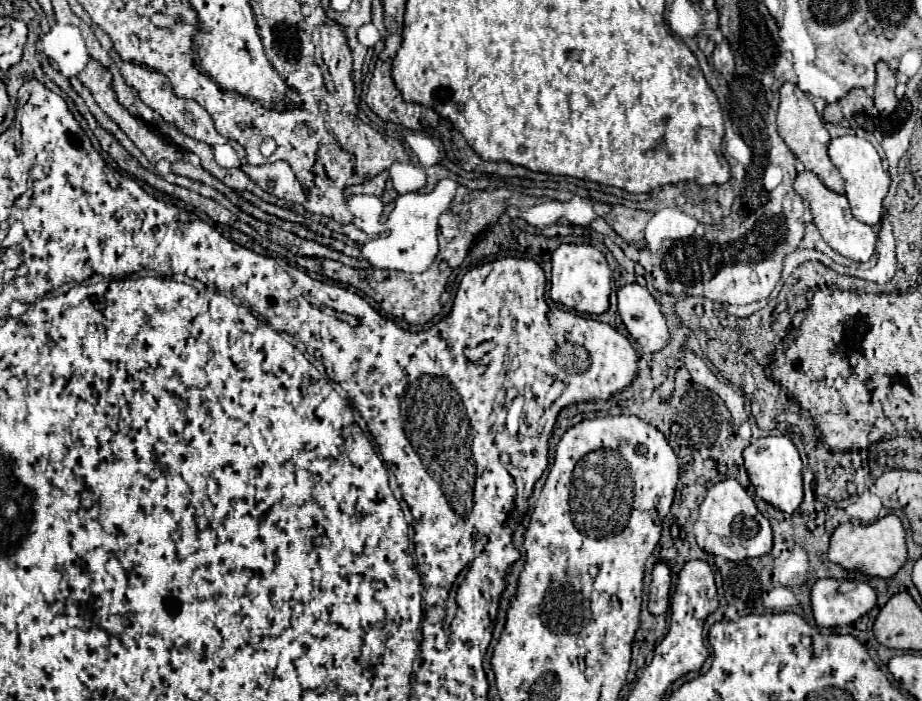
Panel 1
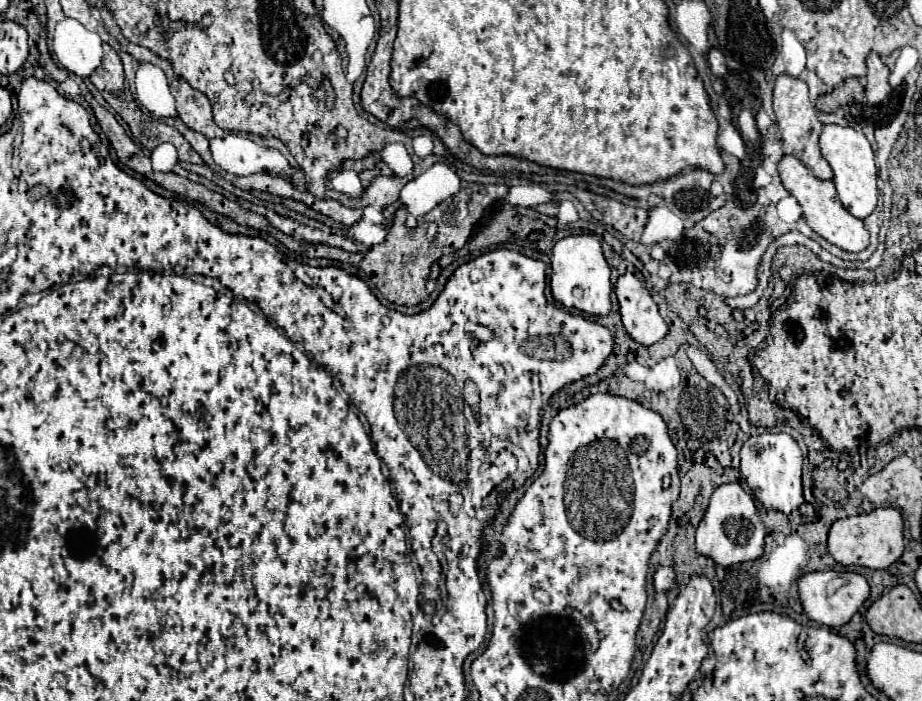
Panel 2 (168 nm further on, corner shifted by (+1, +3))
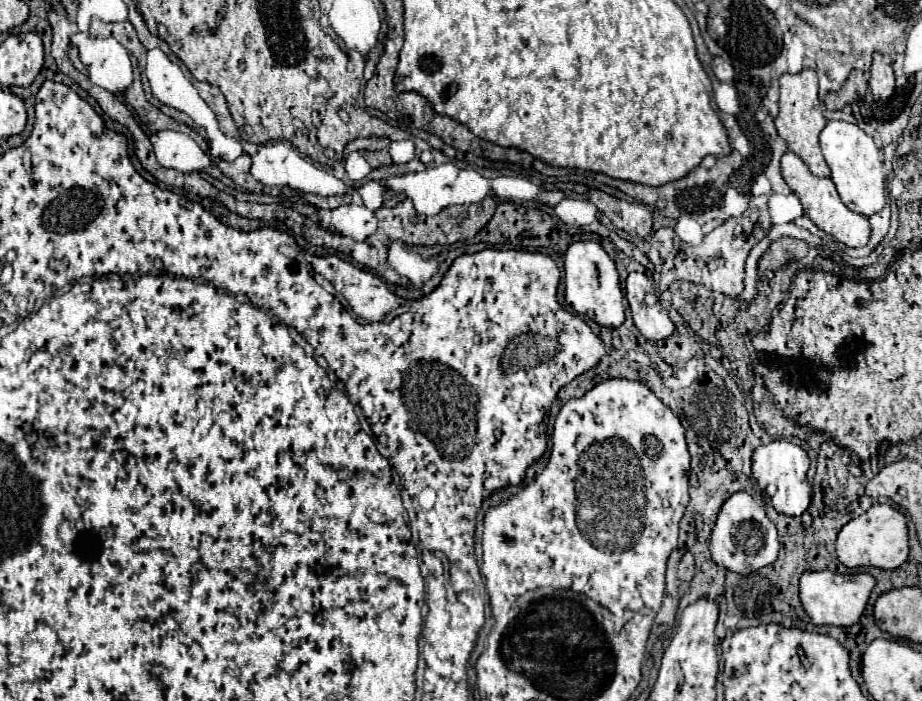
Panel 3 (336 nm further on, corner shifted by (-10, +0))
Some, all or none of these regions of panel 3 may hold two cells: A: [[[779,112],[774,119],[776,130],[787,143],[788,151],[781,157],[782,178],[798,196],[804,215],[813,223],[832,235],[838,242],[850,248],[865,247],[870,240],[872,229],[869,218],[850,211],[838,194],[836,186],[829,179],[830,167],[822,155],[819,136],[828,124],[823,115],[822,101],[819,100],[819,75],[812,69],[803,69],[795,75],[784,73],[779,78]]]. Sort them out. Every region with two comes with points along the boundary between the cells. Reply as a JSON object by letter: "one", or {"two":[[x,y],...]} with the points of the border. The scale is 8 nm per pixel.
{"A":{"two":[[788,150],[797,154],[813,174],[820,177],[828,177]]}}

